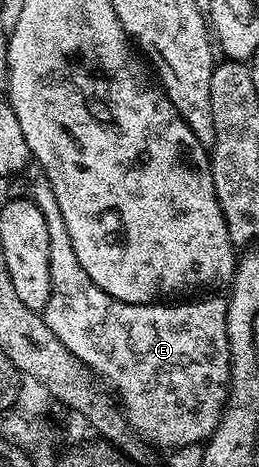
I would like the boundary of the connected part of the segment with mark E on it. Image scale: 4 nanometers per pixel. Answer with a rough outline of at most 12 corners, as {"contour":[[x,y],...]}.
{"contour":[[57,195],[43,322],[142,440],[206,442],[231,379],[226,300],[130,305],[85,275]]}

